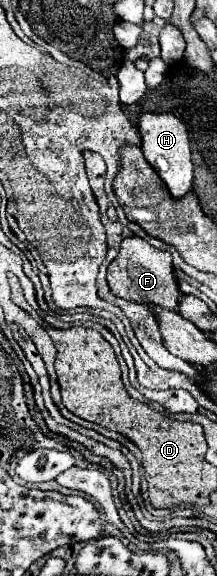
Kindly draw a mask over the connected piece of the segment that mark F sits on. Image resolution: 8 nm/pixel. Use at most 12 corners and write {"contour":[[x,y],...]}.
{"contour":[[122,240],[108,286],[124,300],[174,310],[170,252]]}

